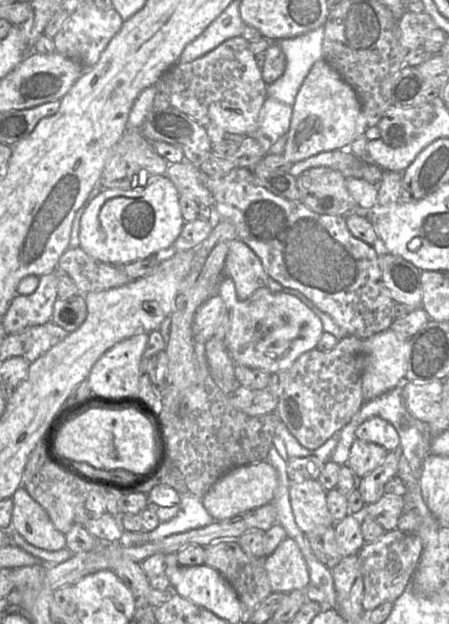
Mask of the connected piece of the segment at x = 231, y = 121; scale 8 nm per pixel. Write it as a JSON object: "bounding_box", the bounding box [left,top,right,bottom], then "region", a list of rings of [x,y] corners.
{"bounding_box":[153,37,268,135],"region":[[[243,37],[226,40],[204,56],[189,62],[178,62],[153,85],[168,97],[170,105],[208,128],[217,126],[231,134],[253,135],[260,111],[268,98],[267,84],[261,68]]]}

